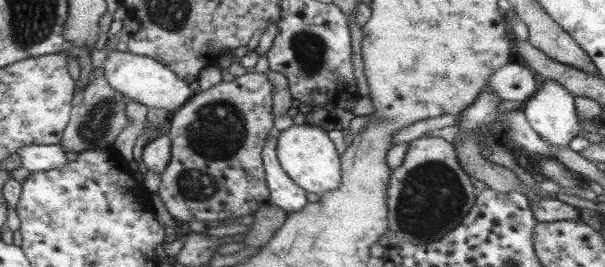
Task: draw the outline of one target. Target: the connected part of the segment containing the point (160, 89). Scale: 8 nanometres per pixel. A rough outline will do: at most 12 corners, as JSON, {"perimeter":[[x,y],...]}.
{"perimeter":[[110,51],[110,87],[146,108],[172,112],[190,85],[147,56]]}

